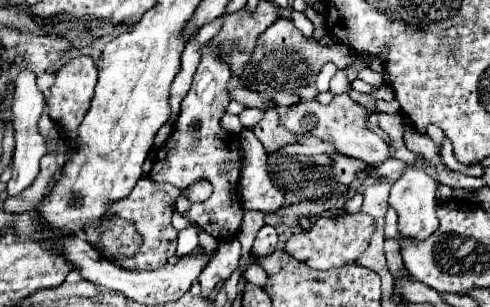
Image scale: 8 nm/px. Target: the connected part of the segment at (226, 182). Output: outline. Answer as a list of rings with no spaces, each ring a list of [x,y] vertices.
[[[210,45],[202,47],[202,61],[194,73],[192,87],[182,101],[180,115],[176,119],[174,131],[170,139],[156,151],[154,167],[146,175],[152,181],[168,181],[176,185],[180,191],[188,189],[192,183],[204,179],[212,183],[212,195],[202,201],[194,203],[186,197],[178,197],[176,211],[190,221],[198,223],[208,235],[218,241],[226,241],[228,237],[236,237],[236,231],[242,223],[244,209],[238,203],[238,177],[240,177],[240,143],[226,143],[230,133],[220,127],[220,119],[226,113],[230,103],[228,85],[230,85],[230,67],[220,63],[220,57],[214,55]]]

